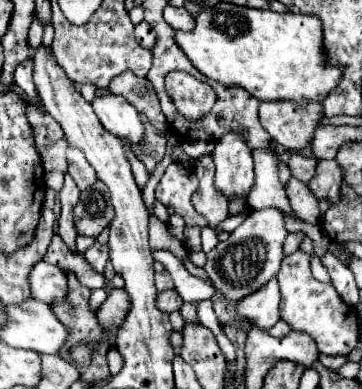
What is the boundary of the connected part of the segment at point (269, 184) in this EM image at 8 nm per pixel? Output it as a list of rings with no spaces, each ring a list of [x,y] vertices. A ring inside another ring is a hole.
[[[255,148],[255,183],[248,194],[247,204],[253,210],[275,206],[283,210],[287,216],[297,220],[293,214],[293,208],[289,204],[289,198],[285,194],[285,188],[279,180],[279,158],[277,152],[269,148]]]

